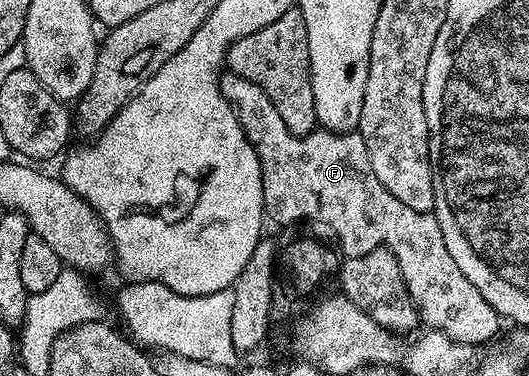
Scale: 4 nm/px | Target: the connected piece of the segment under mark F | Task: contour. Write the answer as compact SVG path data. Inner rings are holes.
M231 71L221 72L220 94L232 104L242 131L260 160L264 211L269 222L292 225L295 221L313 221L316 225L325 225L340 240L344 257L365 257L375 249L389 249L398 259L402 279L416 310L420 312L421 322L428 329L443 331L451 341L479 347L499 331L502 324L500 314L490 307L490 303L486 303L482 291L478 291L478 287L474 287L474 283L462 275L458 263L450 259L450 251L446 251L446 239L442 239L442 227L435 215L419 213L406 207L406 203L398 203L398 199L394 199L394 195L390 195L382 183L378 183L378 175L374 175L374 167L370 167L370 155L360 132L331 133L329 129L317 128L310 135L296 137L286 123L282 123L282 115L278 115L266 91L262 91L258 83L250 83L250 79L242 79Z

